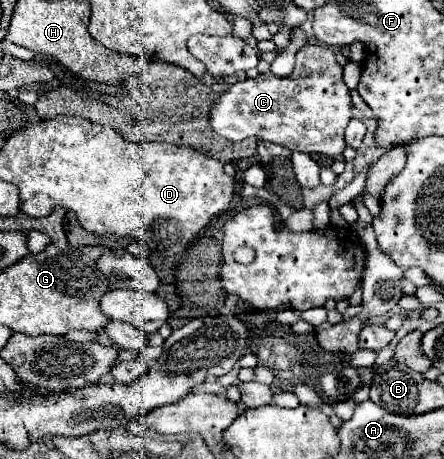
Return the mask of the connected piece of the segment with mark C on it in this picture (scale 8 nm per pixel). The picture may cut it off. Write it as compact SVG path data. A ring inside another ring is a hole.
M306 44L296 52L296 66L288 78L278 78L272 72L268 72L268 74L258 74L256 78L248 78L234 84L214 104L210 122L218 136L234 140L234 142L256 136L266 142L284 146L288 150L298 150L306 154L324 154L324 156L336 158L346 148L344 130L352 118L350 108L352 108L350 90L346 88L342 80L342 66L338 66L336 54L332 52L332 48L322 44Z

